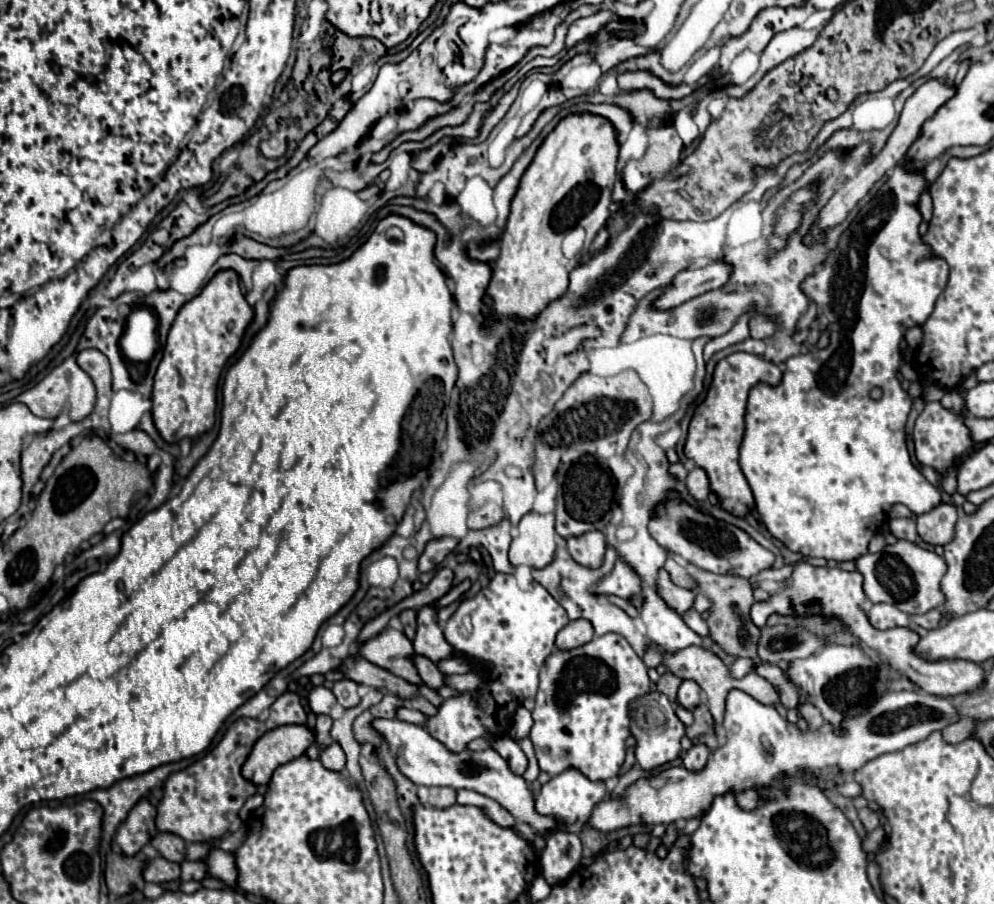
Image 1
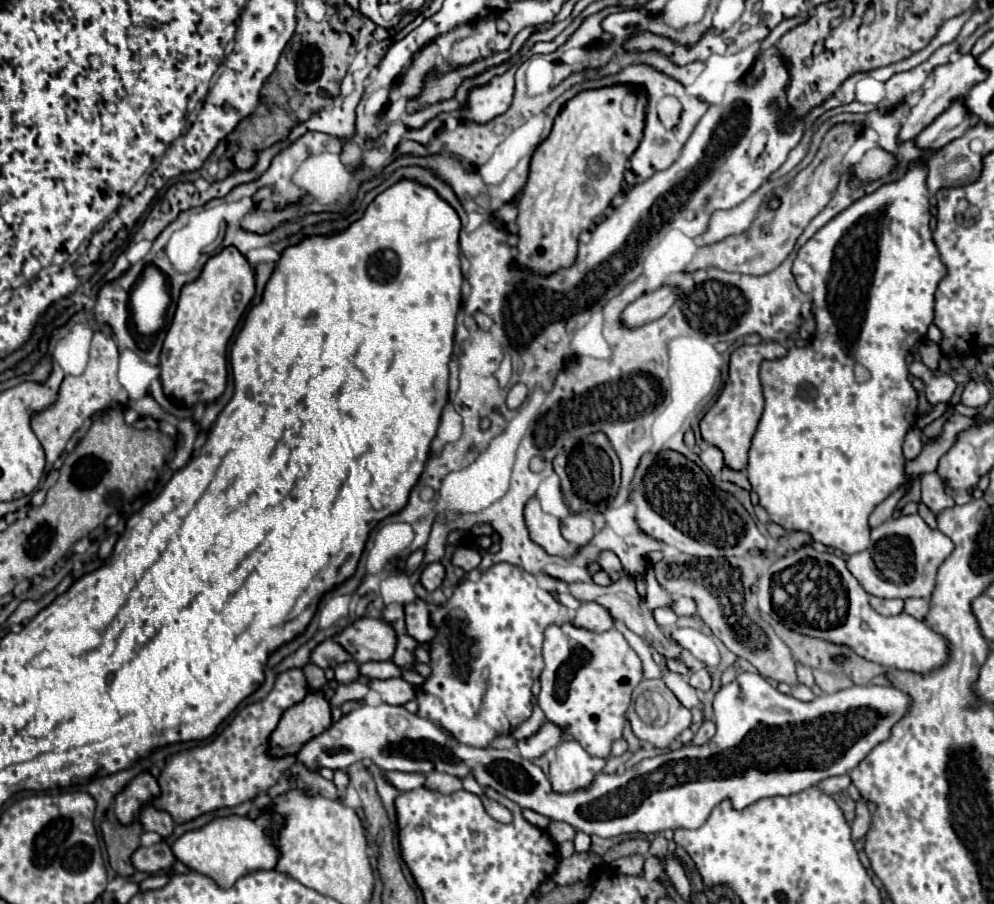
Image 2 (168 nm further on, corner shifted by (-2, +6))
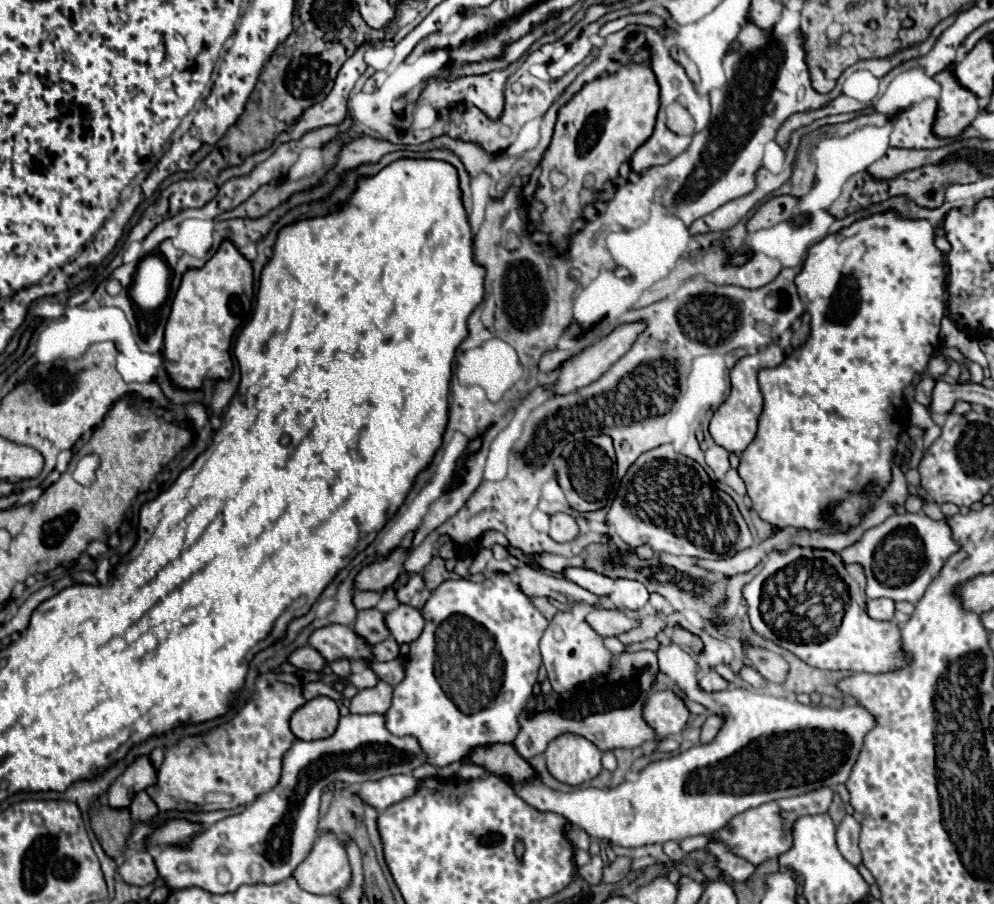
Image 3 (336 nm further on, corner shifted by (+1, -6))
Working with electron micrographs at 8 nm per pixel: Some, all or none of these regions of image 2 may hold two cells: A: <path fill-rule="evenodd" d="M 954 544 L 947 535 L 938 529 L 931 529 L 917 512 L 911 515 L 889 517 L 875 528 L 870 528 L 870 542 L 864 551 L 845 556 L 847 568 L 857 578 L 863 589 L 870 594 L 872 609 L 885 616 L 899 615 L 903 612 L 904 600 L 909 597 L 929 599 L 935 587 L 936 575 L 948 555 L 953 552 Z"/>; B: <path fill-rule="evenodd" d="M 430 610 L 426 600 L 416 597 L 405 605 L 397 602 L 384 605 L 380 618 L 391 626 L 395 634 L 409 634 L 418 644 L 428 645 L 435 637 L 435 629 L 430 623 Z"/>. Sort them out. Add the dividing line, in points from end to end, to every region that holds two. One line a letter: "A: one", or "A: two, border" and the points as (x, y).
A: two, border (870, 595), (887, 597), (904, 599)
B: two, border (404, 605), (403, 614), (406, 633)

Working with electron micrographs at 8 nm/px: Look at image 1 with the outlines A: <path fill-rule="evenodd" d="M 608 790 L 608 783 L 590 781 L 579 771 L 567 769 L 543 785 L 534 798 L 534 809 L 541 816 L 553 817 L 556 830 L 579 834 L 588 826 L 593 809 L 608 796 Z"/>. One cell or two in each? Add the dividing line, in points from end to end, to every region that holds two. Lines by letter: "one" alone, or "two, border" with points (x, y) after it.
A: one

